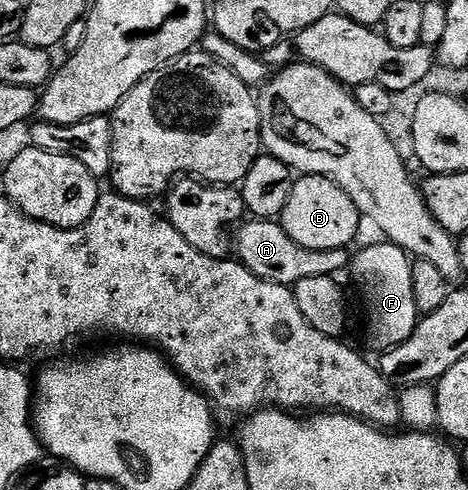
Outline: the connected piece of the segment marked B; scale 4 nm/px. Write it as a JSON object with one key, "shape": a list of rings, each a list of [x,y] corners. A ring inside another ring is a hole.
{"shape":[[[301,175],[294,182],[291,197],[279,216],[282,229],[303,249],[345,249],[357,235],[363,224],[361,210],[351,201],[351,197],[335,181],[321,175]]]}

